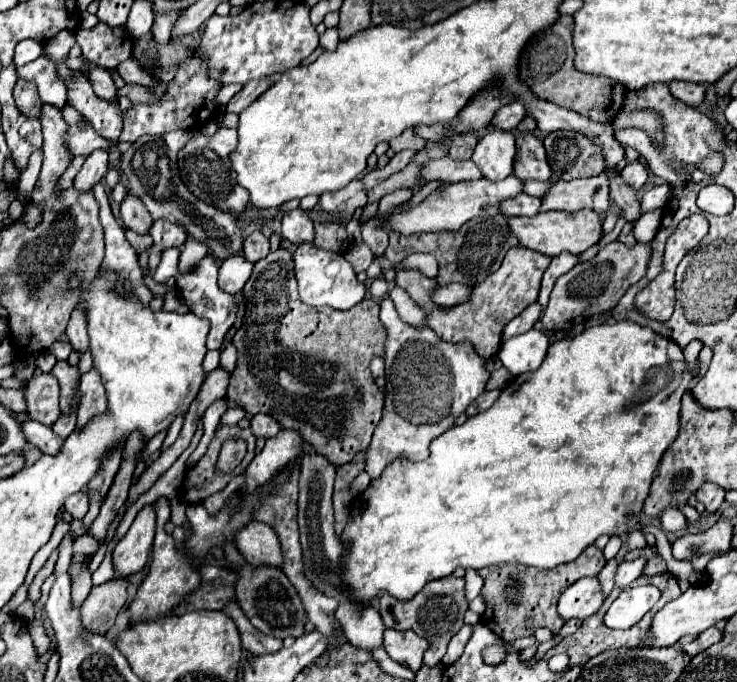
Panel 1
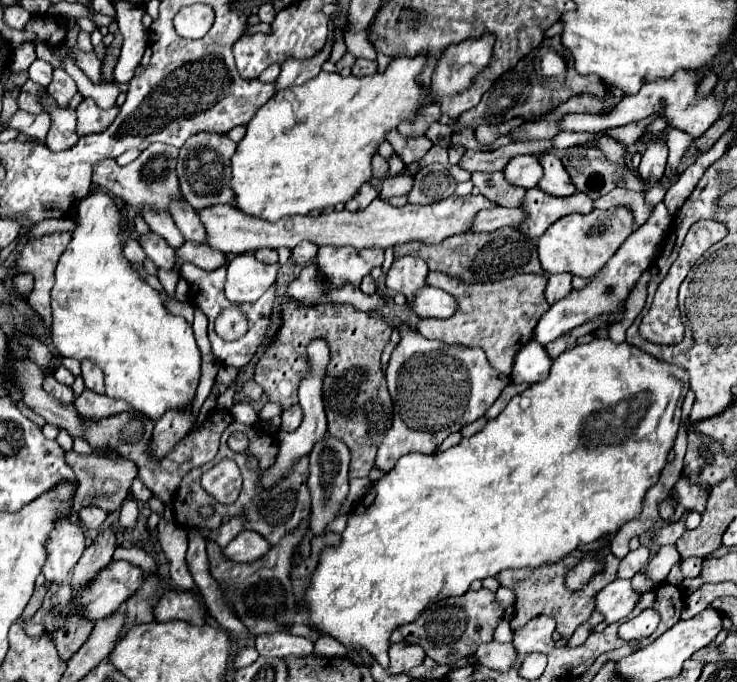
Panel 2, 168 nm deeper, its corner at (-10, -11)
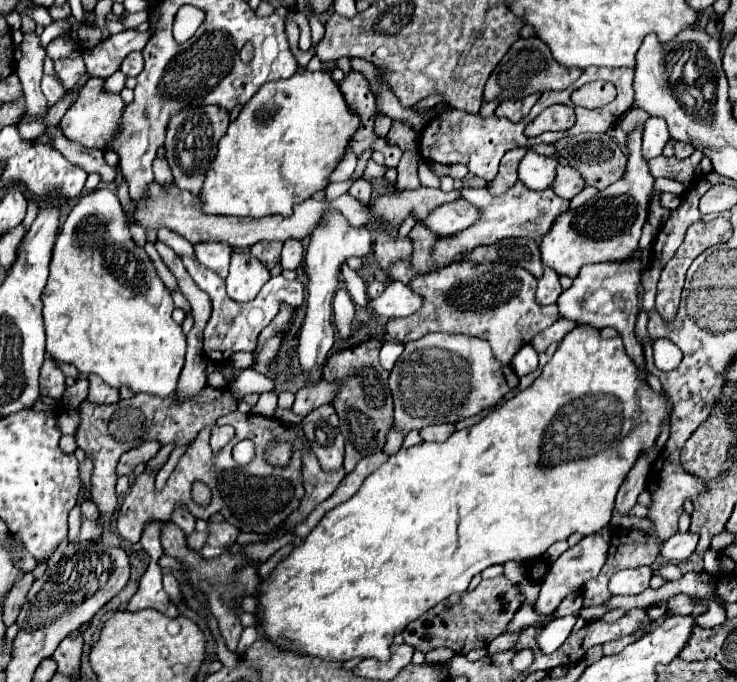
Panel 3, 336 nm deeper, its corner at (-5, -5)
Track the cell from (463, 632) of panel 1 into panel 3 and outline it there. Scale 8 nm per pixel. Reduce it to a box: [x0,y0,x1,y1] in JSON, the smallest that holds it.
[506,605,547,632]

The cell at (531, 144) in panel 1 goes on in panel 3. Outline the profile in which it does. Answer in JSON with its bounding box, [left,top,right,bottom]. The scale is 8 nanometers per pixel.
[552,165,584,199]

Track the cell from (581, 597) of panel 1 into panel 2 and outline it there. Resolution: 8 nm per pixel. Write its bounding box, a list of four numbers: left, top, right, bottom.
[595,579,641,623]

